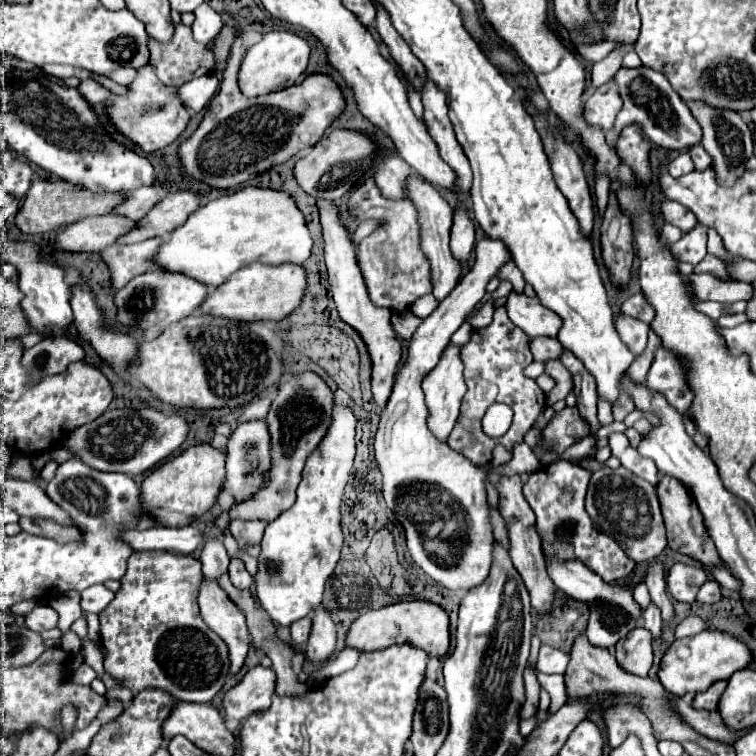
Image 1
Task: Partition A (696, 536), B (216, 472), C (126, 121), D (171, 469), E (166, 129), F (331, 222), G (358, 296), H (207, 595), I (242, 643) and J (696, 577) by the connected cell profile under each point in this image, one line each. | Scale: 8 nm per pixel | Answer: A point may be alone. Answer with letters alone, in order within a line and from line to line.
A
B D
C E
F G
H I
J

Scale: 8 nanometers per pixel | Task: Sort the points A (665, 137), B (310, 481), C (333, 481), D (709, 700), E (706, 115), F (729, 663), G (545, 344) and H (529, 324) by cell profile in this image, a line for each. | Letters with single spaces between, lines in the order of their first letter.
A
B C
D
E
F
G
H

